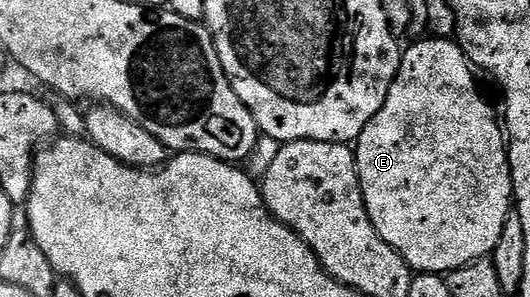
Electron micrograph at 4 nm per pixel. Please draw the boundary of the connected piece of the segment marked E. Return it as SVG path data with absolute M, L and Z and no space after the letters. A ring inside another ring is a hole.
M423 38L415 39L410 45L412 45L411 48L407 47L403 51L400 70L388 90L388 98L384 98L384 106L359 134L354 148L354 157L364 202L368 210L368 218L372 218L372 226L376 226L376 234L380 234L380 238L384 238L384 242L388 242L388 246L392 246L392 250L396 250L400 254L400 258L404 258L406 265L415 273L449 274L455 272L457 268L463 268L466 264L487 259L500 242L500 234L504 234L506 219L511 216L514 204L514 183L510 177L508 136L499 117L498 120L494 117L489 102L482 97L482 92L478 89L477 82L474 81L475 69L468 57L463 54L458 43L450 38Z

